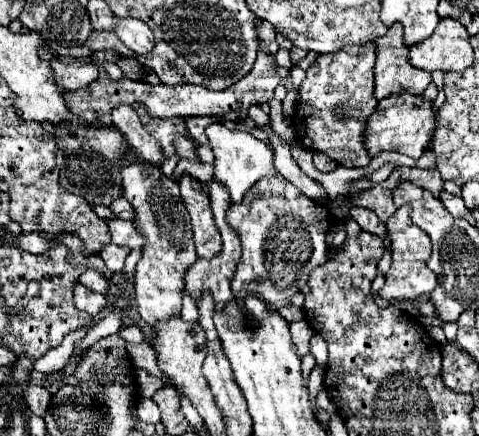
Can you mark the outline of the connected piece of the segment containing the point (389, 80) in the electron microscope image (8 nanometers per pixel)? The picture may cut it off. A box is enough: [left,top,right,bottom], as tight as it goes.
[375,23,431,99]

